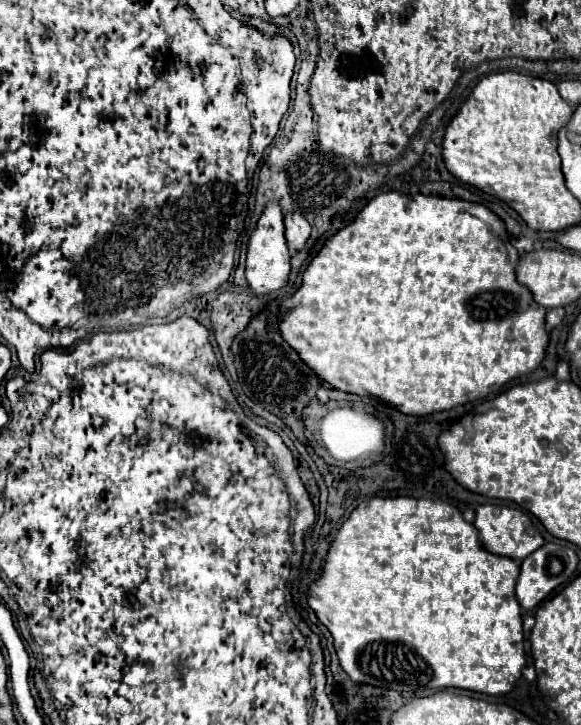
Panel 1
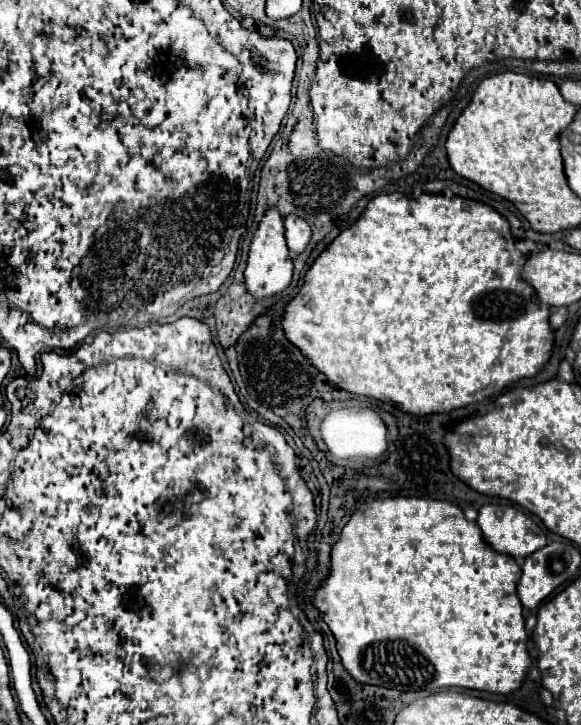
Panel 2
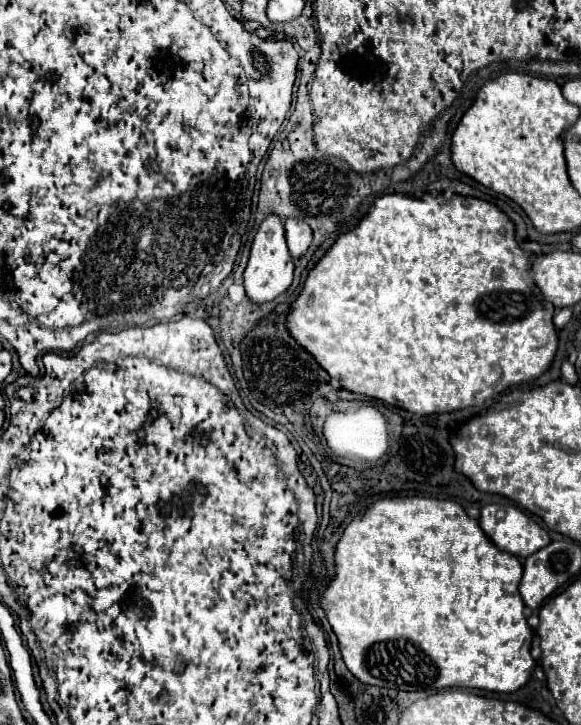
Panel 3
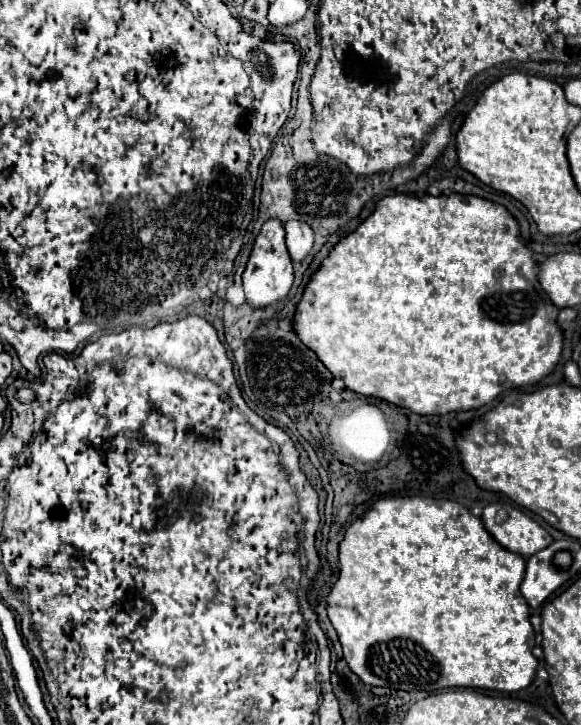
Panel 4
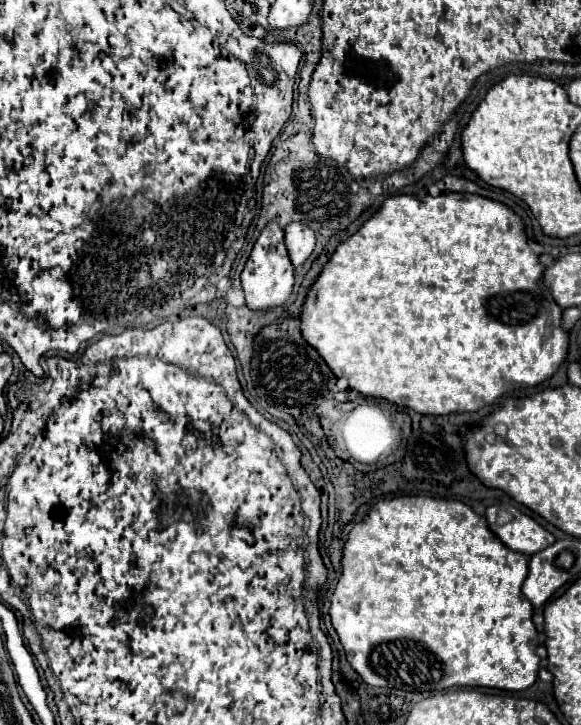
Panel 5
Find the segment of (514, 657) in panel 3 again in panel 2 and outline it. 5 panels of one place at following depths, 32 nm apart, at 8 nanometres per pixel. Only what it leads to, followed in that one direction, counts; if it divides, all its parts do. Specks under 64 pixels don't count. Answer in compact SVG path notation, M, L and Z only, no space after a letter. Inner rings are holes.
M375 497L363 502L358 512L352 514L350 522L342 528L338 542L332 548L332 574L326 580L326 584L316 592L316 606L322 610L326 624L330 626L336 644L338 654L342 658L344 668L354 676L354 680L362 684L374 684L384 688L396 688L402 692L408 690L438 690L438 688L470 688L470 690L482 690L482 692L494 692L494 694L508 694L520 688L520 684L526 680L528 670L532 666L532 658L528 654L528 632L526 622L522 614L522 604L516 592L516 584L520 580L522 568L518 566L512 556L504 556L500 552L492 552L488 544L484 544L484 536L480 536L480 528L476 528L476 522L466 520L464 512L444 500L432 500L432 498L419 497Z

